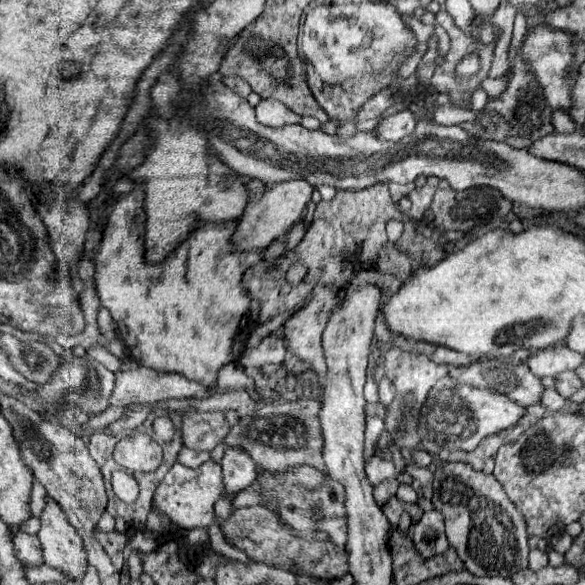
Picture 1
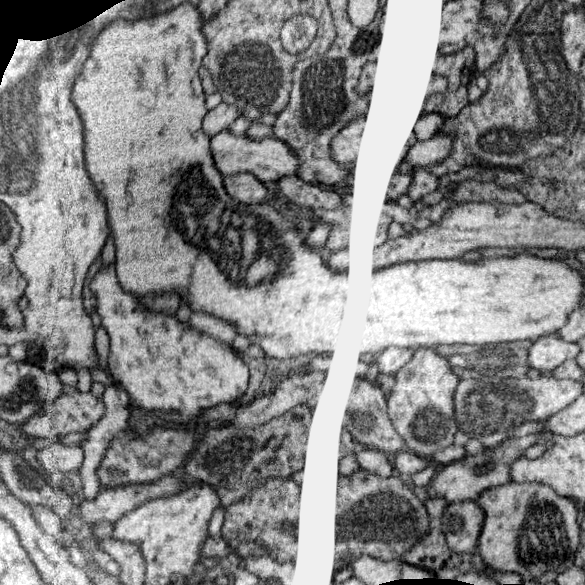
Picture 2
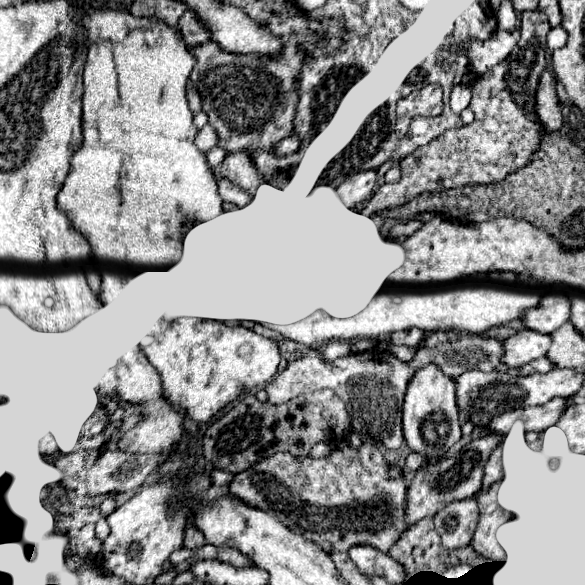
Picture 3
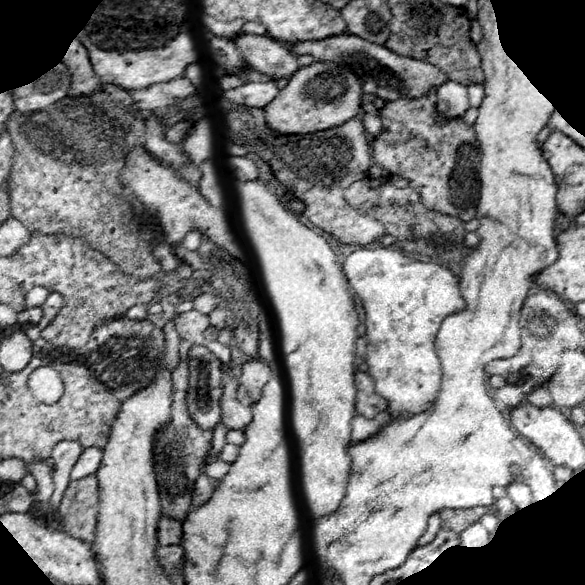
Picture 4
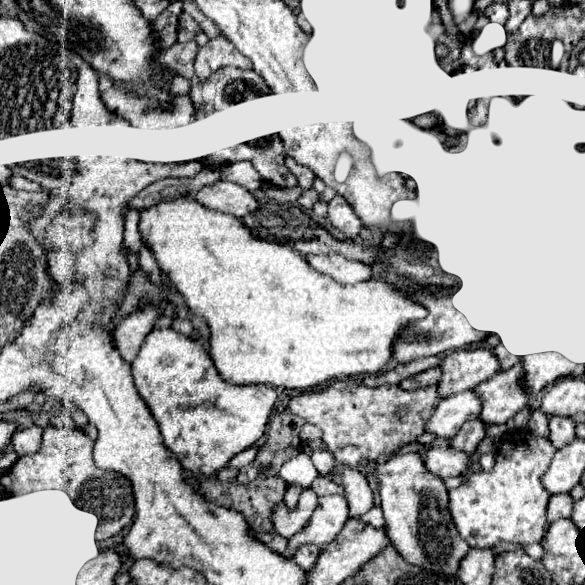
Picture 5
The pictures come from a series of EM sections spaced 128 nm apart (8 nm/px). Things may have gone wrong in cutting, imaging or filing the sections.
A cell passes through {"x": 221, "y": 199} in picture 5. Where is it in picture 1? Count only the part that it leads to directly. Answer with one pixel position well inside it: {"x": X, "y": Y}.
{"x": 281, "y": 208}

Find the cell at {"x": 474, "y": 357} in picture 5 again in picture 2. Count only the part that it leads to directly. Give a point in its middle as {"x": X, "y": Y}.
{"x": 581, "y": 324}

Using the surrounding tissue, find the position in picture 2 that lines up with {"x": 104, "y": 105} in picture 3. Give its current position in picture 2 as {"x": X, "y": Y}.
{"x": 108, "y": 111}

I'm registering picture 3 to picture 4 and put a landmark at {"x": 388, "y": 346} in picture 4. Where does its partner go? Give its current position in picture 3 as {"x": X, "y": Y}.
{"x": 193, "y": 343}

